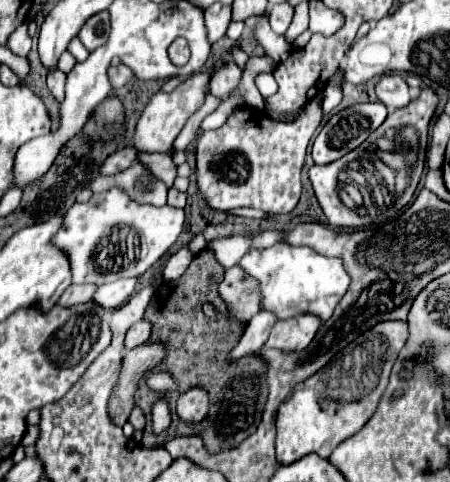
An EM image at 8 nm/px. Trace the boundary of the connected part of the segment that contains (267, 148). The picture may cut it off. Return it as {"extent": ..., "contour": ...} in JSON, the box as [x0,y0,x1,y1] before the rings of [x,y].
{"extent":[196,97,322,214],"contour":[[[314,97],[305,107],[305,112],[292,124],[280,124],[274,122],[266,112],[244,106],[238,112],[234,112],[228,122],[210,132],[200,132],[198,144],[196,144],[196,176],[198,176],[198,188],[206,202],[214,210],[234,210],[234,208],[256,208],[264,210],[268,214],[286,214],[292,212],[294,206],[300,200],[300,174],[304,168],[306,148],[310,144],[310,138],[318,124],[322,122],[322,99]]]}

